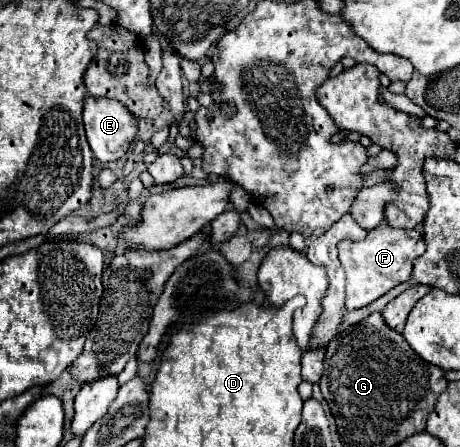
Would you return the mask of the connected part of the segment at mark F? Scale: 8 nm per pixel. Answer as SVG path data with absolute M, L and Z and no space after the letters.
M380 224L368 232L360 242L342 240L338 244L338 258L346 270L346 310L368 306L394 286L406 282L412 272L412 262L426 250L424 238L418 230L400 230Z

